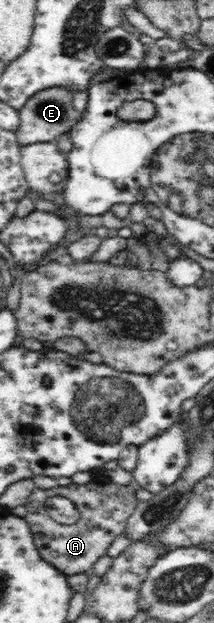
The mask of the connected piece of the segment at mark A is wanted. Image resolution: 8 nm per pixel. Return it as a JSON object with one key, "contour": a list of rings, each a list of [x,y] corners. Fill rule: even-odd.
{"contour":[[[95,478],[84,486],[73,483],[70,486],[57,486],[49,490],[35,488],[24,504],[27,513],[23,518],[30,525],[30,532],[34,536],[35,546],[41,553],[42,559],[67,575],[79,574],[91,569],[101,556],[107,555],[107,548],[113,539],[125,533],[125,522],[134,514],[139,504],[135,500],[135,488],[137,488],[137,481],[129,486],[117,486],[111,481],[102,482],[100,478]],[[49,497],[65,497],[75,503],[80,514],[75,526],[43,524],[44,502]]]}

